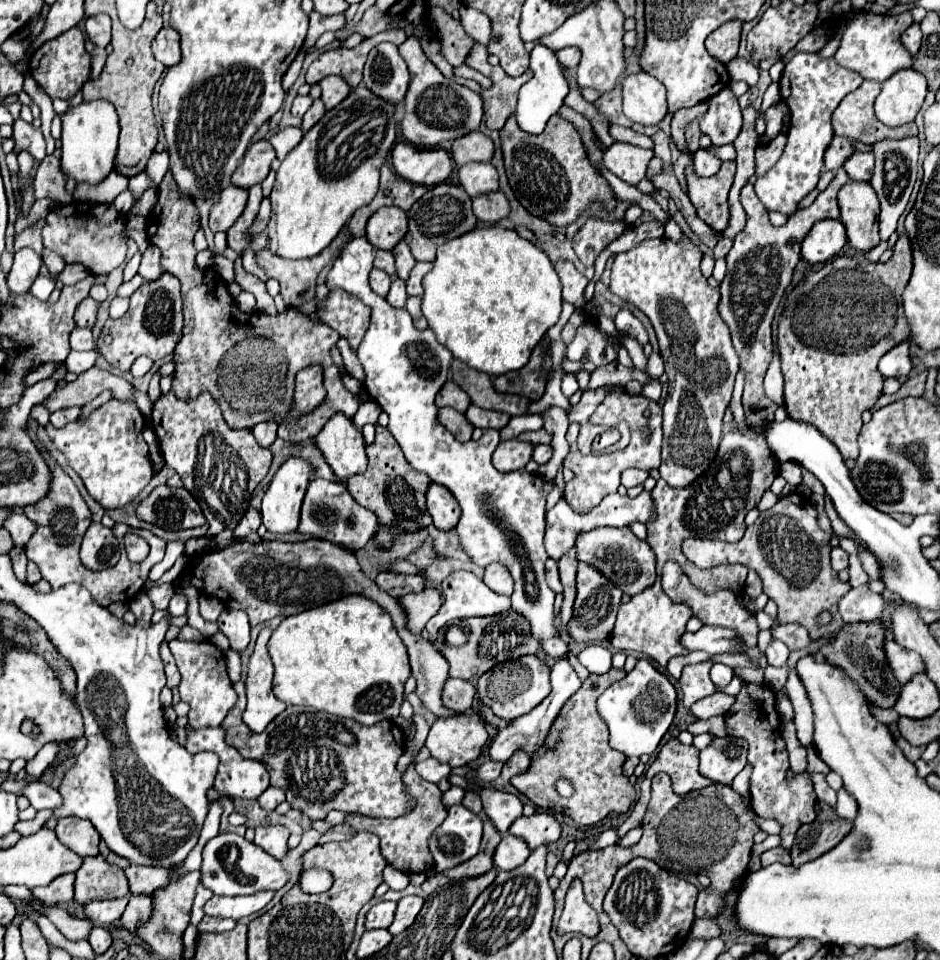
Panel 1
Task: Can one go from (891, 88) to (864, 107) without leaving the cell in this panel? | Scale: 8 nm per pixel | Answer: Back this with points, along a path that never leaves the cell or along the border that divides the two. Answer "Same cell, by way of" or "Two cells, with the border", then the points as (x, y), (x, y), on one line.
Two cells, with the border (881, 84), (880, 94), (876, 97), (874, 103), (876, 117), (884, 125), (889, 125), (890, 127), (906, 126), (908, 123), (914, 122)

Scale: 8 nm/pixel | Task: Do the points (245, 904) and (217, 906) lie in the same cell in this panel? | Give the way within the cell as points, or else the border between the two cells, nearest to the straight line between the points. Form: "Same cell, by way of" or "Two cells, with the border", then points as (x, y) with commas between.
Same cell, by way of (231, 904)

